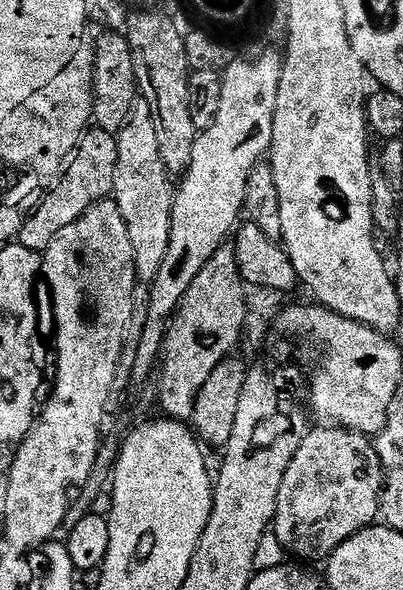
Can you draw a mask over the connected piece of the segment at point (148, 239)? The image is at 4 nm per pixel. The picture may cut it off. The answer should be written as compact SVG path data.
M125 126L115 133L118 166L112 183L112 192L118 210L122 210L122 218L130 234L130 246L134 250L137 277L141 281L151 282L156 279L162 258L166 258L166 250L170 242L174 180L167 166L160 160L158 134L154 128L132 127Z

